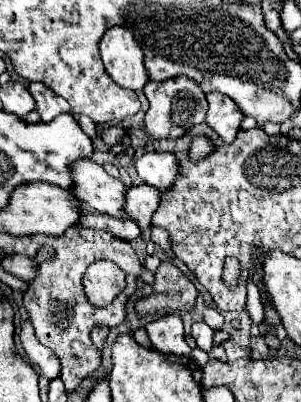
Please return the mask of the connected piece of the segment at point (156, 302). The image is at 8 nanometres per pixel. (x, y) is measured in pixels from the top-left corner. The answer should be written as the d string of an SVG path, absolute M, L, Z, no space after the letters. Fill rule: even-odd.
M162 262L154 276L156 278L152 284L152 294L136 302L138 314L146 316L160 310L176 312L194 308L198 290L172 262Z

